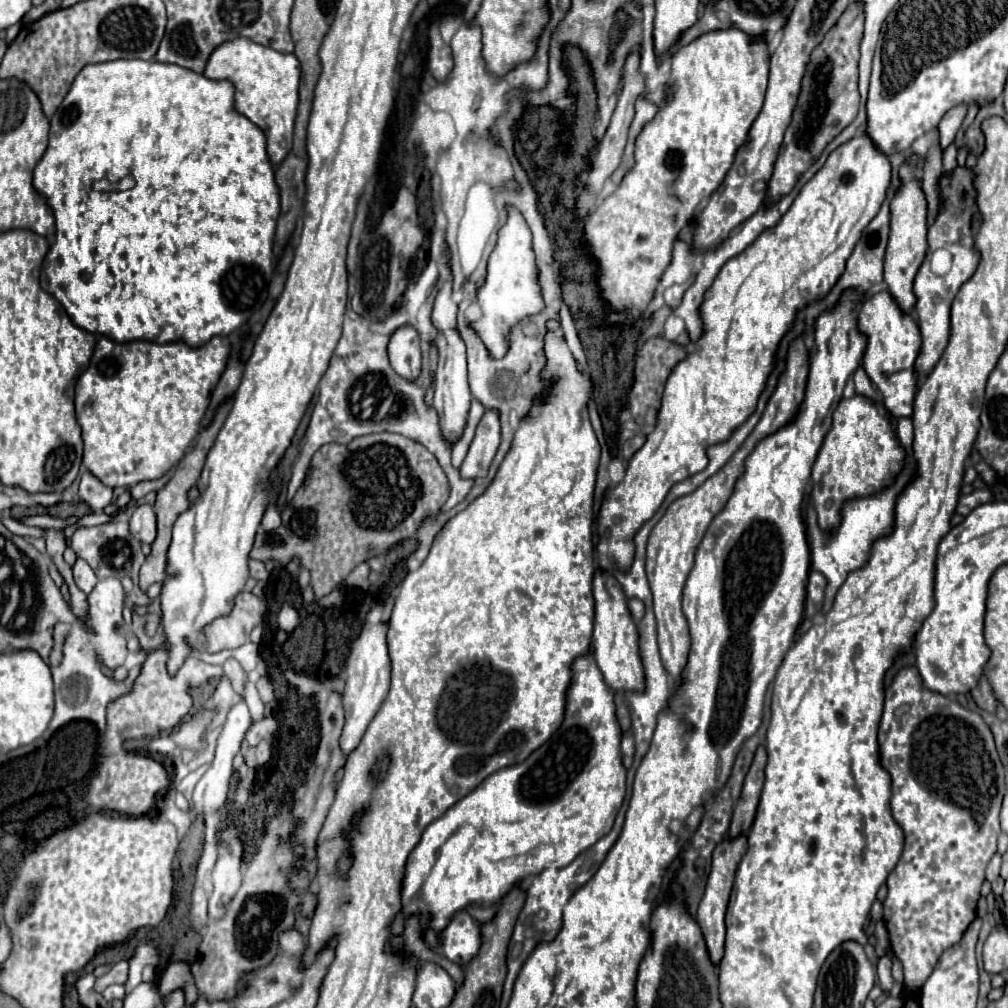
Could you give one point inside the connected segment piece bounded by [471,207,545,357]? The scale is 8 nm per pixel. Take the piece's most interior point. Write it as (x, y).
(510, 293)

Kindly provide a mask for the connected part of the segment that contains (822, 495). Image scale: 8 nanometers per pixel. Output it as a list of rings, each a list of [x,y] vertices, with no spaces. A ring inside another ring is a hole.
[[[855,395],[851,399],[843,399],[833,413],[833,425],[811,471],[811,501],[817,511],[817,523],[821,523],[821,531],[837,531],[837,523],[841,523],[841,507],[847,499],[867,497],[889,485],[899,473],[903,457],[905,453],[899,447],[889,421],[879,415],[867,397]]]

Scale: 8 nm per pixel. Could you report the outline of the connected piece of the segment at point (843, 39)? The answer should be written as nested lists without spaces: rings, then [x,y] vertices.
[[[849,5],[849,9],[841,15],[841,19],[837,21],[837,25],[825,35],[823,43],[819,47],[815,47],[815,51],[811,53],[811,61],[805,69],[803,75],[803,83],[801,83],[801,95],[793,113],[793,121],[785,131],[785,141],[781,145],[779,157],[775,161],[775,171],[773,177],[769,181],[767,187],[767,197],[769,199],[779,199],[781,195],[787,195],[793,185],[797,183],[797,179],[819,159],[819,155],[823,153],[823,149],[827,147],[827,143],[831,143],[857,115],[857,107],[859,107],[859,91],[857,91],[857,61],[859,61],[859,41],[861,41],[861,33],[863,33],[863,13],[857,5]]]

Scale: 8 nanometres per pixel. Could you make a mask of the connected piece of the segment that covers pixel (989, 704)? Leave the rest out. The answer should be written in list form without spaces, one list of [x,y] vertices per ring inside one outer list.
[[[985,675],[979,679],[979,683],[977,683],[977,687],[971,691],[971,695],[973,695],[975,703],[977,703],[981,709],[985,709],[985,711],[989,711],[989,713],[995,713],[995,709],[997,709],[997,699],[995,699],[993,689],[991,689],[991,685],[987,683]]]

